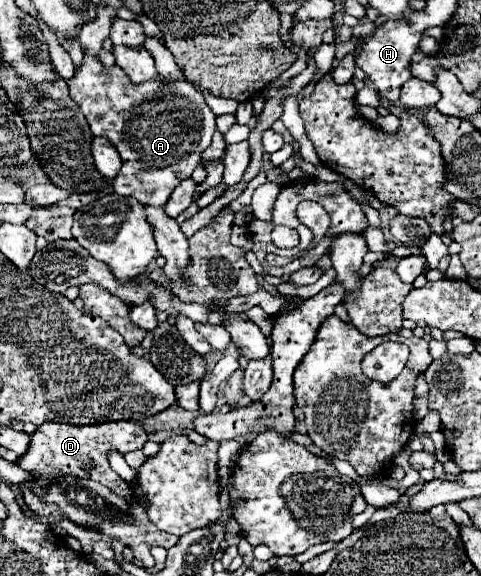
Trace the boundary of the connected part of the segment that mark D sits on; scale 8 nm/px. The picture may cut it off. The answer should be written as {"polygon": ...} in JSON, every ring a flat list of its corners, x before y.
{"polygon":[[47,421,31,435,29,453,25,453,25,457,19,459,19,465,23,469,33,469,33,473,45,477,45,481,53,481,57,473,69,473,69,475,93,479,113,489,117,495,125,497,127,501,133,501,133,497,129,497,129,489,125,489,125,481,109,467,107,451,117,449,119,453,129,453,141,449,145,441,147,439,143,427,139,427,133,421,107,421,97,425,69,425,69,423]]}

